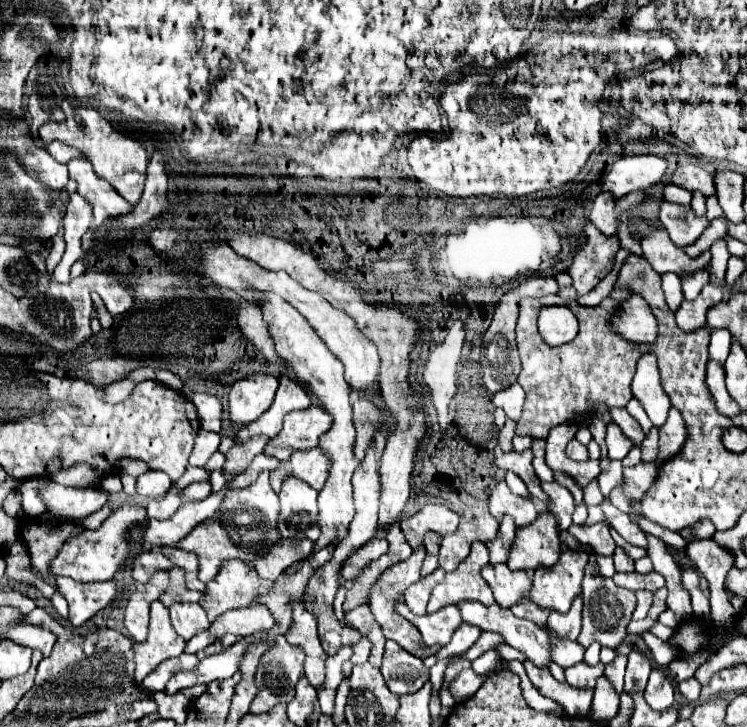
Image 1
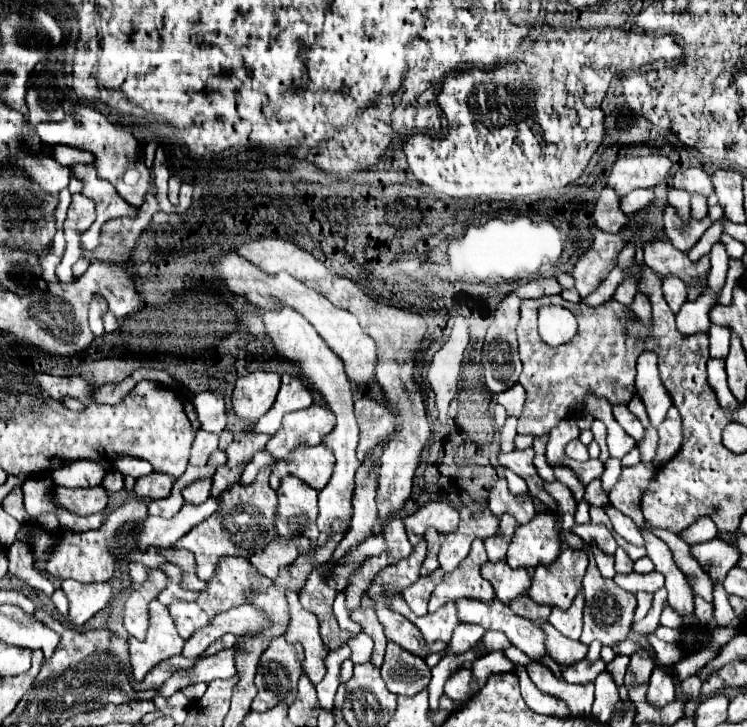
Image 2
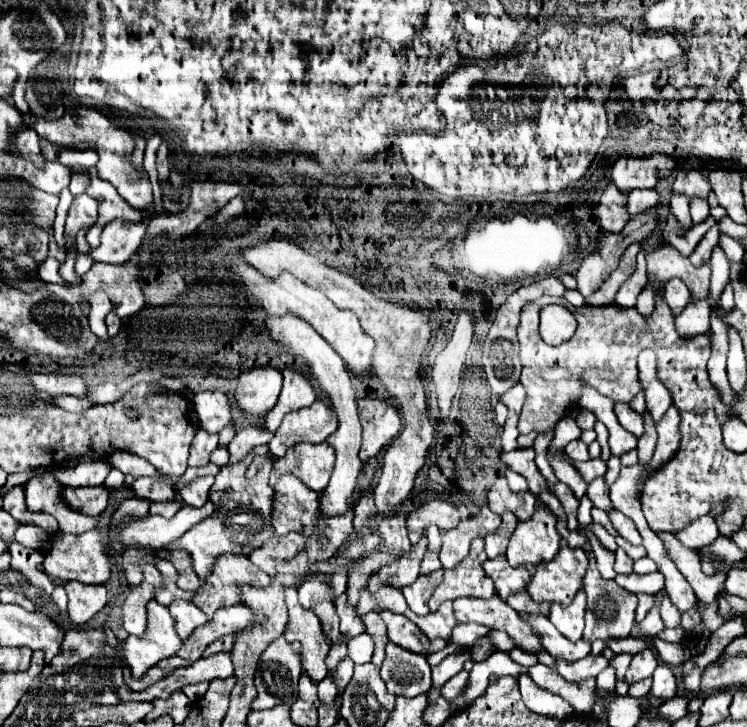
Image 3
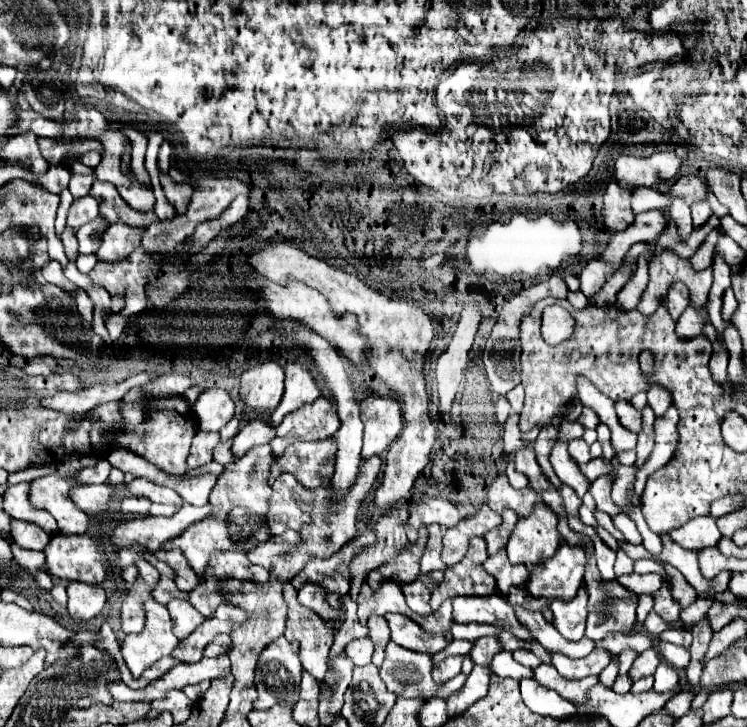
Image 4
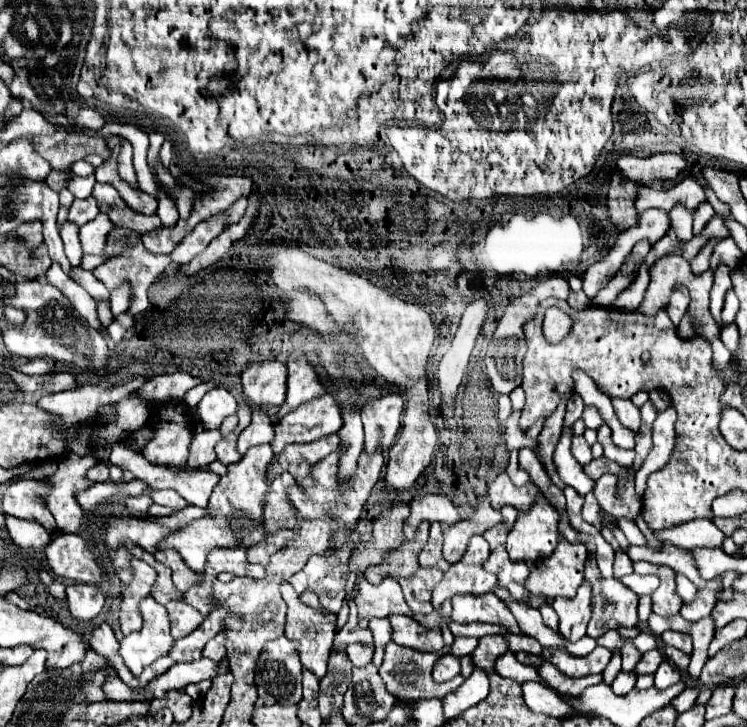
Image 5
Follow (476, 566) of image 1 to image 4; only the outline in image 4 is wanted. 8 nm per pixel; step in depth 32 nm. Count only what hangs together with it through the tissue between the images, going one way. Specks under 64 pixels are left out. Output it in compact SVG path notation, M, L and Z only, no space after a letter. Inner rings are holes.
M472 538L468 554L452 568L444 570L444 580L432 592L432 610L438 610L440 604L456 596L490 596L496 590L494 578L482 568L486 554L484 538Z

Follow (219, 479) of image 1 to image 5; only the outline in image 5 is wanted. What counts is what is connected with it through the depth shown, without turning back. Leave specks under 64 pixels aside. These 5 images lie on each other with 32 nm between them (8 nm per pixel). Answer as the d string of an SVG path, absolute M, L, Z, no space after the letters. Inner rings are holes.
M270 444L251 447L244 454L240 462L230 464L228 471L220 482L216 484L208 503L208 514L202 520L194 520L188 524L188 528L184 526L182 530L170 534L166 540L160 542L160 550L168 550L170 546L176 548L182 558L186 560L186 564L196 570L196 572L204 572L204 564L206 558L210 554L210 550L214 548L230 548L226 536L230 536L228 532L250 532L250 530L258 530L262 528L262 536L264 536L264 522L262 522L262 514L264 514L264 500L270 492L268 484L266 484L266 472L268 472L268 464L272 462L272 448Z

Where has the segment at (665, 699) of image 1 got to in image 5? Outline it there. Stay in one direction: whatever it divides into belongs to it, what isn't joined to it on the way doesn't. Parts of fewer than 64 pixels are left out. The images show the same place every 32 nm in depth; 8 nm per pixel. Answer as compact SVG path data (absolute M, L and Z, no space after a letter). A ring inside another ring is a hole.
M664 660L664 662L660 664L660 668L656 670L654 678L656 678L654 688L656 688L656 690L666 690L666 688L670 688L674 682L680 680L680 672L678 672L676 666L672 666L672 664L668 664L668 662Z

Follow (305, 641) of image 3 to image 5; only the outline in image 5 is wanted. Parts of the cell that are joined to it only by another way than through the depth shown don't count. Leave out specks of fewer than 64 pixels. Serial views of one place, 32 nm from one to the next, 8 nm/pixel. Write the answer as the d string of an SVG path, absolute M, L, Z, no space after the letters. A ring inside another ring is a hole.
M282 582L282 598L288 604L288 616L286 616L286 636L288 640L294 640L298 644L298 654L302 660L302 666L310 670L316 678L324 678L326 674L326 662L332 650L332 640L334 640L334 628L336 628L336 614L322 614L318 610L312 610L304 606L298 600L296 590L288 584Z

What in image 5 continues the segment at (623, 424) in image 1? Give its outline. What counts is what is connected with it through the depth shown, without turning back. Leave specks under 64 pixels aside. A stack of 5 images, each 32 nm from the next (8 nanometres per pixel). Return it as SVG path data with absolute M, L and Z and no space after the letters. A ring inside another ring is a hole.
M616 398L612 400L614 404L614 410L620 418L620 422L630 428L632 432L638 432L640 430L640 410L634 408L634 404L630 400L622 400L622 398Z

